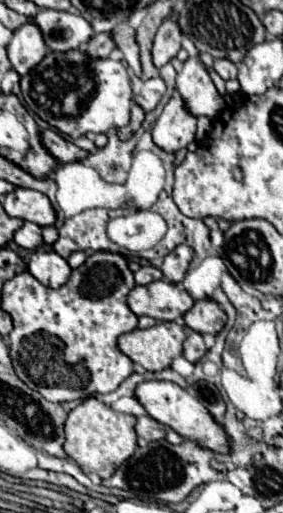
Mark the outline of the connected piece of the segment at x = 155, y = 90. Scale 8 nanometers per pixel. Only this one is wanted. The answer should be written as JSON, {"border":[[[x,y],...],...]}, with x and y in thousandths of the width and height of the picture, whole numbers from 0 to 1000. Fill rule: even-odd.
{"border":[[[541,150],[541,154],[527,154],[527,158],[505,162],[505,170],[498,170],[498,177],[491,177],[484,185],[470,185],[470,197],[477,197],[512,220],[527,220],[527,216],[541,216],[541,212],[555,209],[555,201],[562,201],[569,189],[576,189],[576,181],[583,181],[583,162],[576,162],[576,154]]]}

